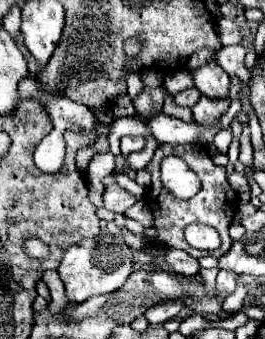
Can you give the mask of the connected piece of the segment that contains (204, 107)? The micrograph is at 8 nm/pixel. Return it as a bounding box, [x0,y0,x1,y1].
[191,96,231,124]

